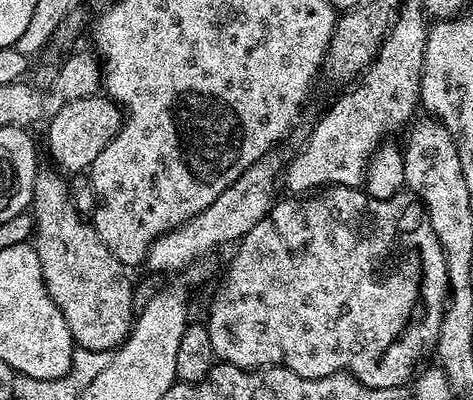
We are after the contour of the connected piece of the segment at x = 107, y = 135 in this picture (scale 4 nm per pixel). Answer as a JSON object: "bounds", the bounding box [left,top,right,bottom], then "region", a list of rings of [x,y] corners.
{"bounds":[47,94,122,174],"region":[[[96,94],[64,106],[47,124],[49,156],[54,160],[53,164],[65,174],[81,174],[92,168],[95,158],[99,158],[99,154],[103,154],[105,147],[116,138],[122,119],[122,109],[105,94]]]}

